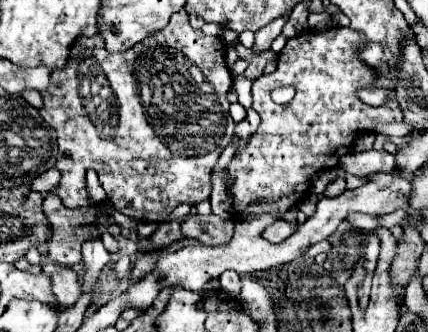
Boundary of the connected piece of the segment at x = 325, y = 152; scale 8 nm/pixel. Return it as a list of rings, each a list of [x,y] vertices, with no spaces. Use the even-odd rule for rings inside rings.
[[[332,27],[326,31],[306,31],[298,37],[292,37],[286,41],[284,49],[278,55],[278,69],[274,73],[266,73],[252,85],[252,97],[254,97],[254,109],[260,115],[262,123],[258,127],[258,133],[250,139],[248,147],[244,149],[244,167],[234,169],[228,167],[224,173],[224,181],[228,191],[232,193],[234,209],[240,215],[284,215],[288,209],[298,205],[310,189],[310,179],[324,167],[336,167],[340,163],[340,157],[348,153],[348,147],[352,149],[352,143],[358,135],[358,129],[372,131],[378,123],[400,123],[402,121],[402,109],[398,103],[390,101],[384,107],[370,107],[362,103],[356,97],[356,89],[360,85],[368,85],[374,81],[374,71],[366,67],[356,51],[364,45],[364,35],[350,29],[350,27]],[[292,85],[296,89],[296,95],[286,105],[276,105],[270,99],[272,89]]]

